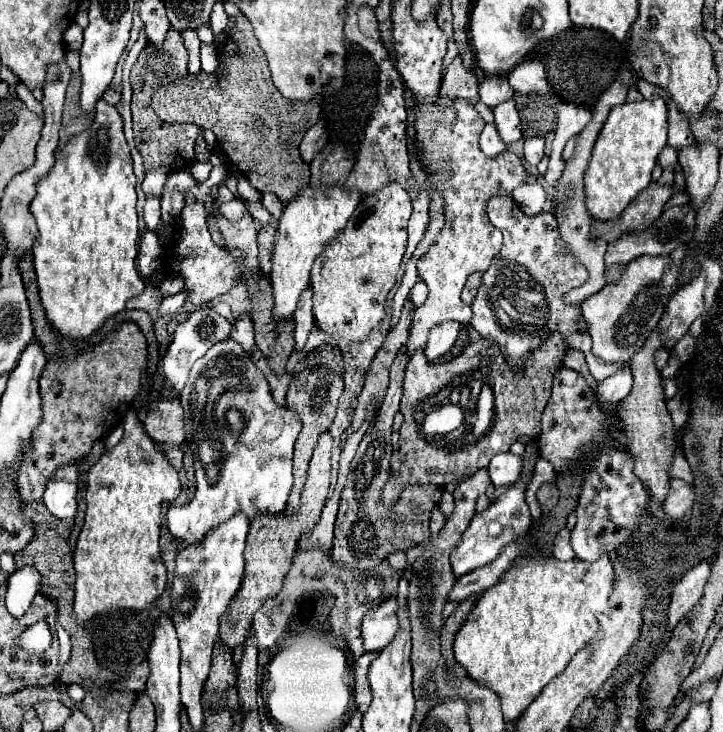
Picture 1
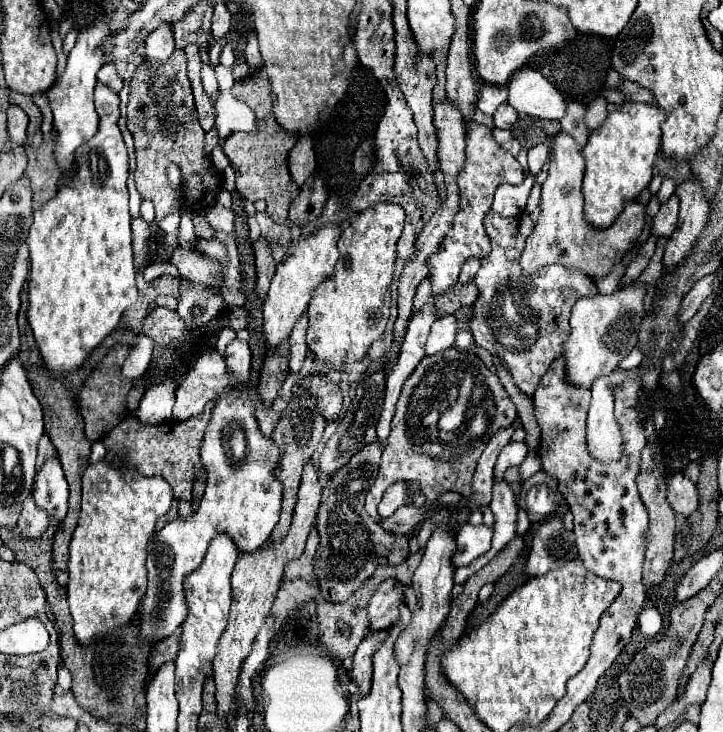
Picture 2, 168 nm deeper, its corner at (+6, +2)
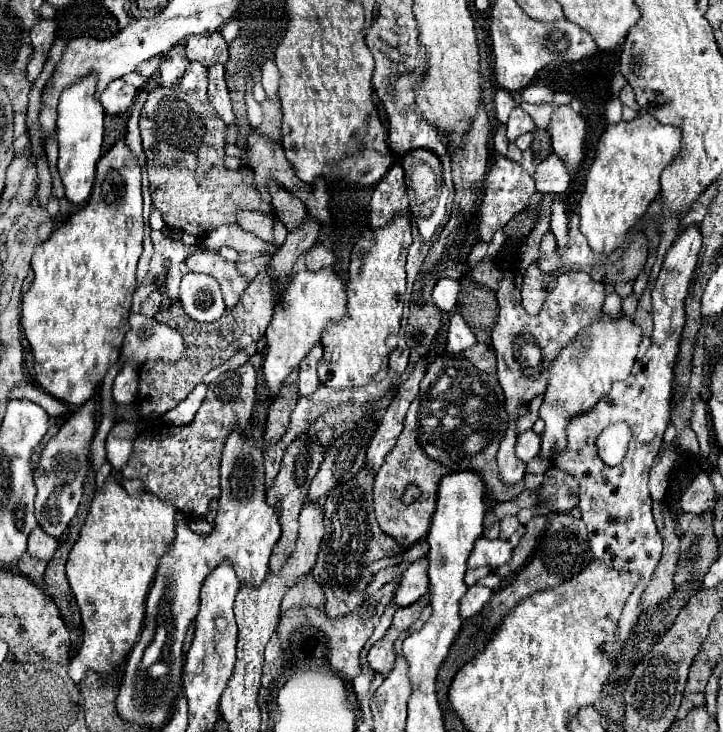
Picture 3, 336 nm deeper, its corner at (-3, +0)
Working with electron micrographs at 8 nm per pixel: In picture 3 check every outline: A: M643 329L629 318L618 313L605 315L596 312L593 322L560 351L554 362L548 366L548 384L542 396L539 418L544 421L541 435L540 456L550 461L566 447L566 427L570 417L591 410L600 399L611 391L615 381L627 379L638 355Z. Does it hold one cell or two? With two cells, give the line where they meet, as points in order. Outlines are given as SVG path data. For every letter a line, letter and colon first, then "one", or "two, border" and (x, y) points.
A: one

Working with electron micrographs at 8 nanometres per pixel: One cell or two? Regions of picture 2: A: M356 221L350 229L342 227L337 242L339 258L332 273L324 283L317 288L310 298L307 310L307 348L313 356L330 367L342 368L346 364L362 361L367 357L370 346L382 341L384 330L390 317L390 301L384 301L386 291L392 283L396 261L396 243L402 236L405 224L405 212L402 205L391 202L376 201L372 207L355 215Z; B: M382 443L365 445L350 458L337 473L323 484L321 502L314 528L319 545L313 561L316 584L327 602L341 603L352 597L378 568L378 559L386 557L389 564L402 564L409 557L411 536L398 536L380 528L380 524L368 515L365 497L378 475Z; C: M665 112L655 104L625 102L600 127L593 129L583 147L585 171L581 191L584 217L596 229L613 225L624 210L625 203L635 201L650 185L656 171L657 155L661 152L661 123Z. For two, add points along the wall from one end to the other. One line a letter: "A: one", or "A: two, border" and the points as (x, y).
A: one
B: one
C: one

